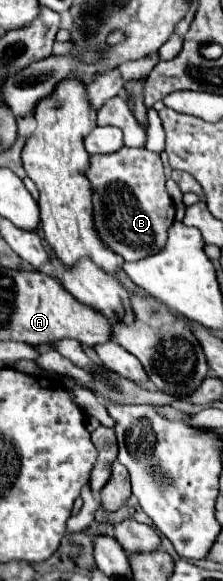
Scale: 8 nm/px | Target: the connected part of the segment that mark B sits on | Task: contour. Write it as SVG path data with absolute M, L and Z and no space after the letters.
M121 147L113 155L91 155L87 177L93 185L93 215L101 239L125 261L139 261L159 253L167 243L173 201L165 191L161 157L145 147Z

